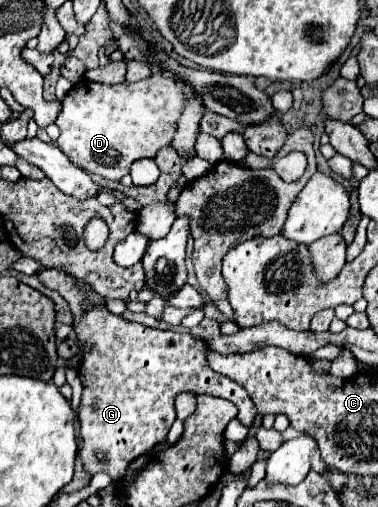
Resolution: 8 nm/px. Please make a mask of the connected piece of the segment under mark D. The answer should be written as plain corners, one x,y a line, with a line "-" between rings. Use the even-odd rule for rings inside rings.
151,75
129,85
103,85
85,79
61,101
61,113
55,121
61,129
57,147
73,165
87,173
119,181
129,173
133,161
155,157
159,149
171,145
175,121
183,107
185,99
177,83
161,75

